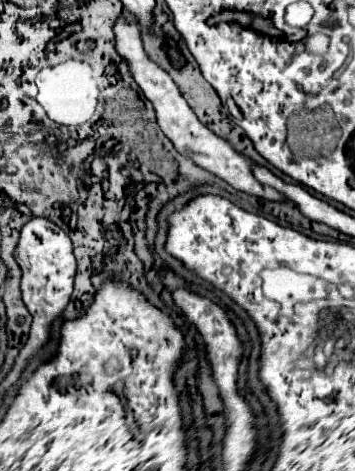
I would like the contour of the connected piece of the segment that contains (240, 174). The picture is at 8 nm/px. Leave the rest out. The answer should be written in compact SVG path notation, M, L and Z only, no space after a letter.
M117 21L115 25L115 37L117 37L117 53L129 61L131 65L131 75L133 79L139 83L143 95L153 103L155 113L157 113L157 123L163 129L163 133L173 141L173 145L177 147L177 151L185 157L189 157L193 163L197 163L199 167L207 169L209 173L221 177L223 181L227 181L231 187L269 199L269 201L283 201L283 195L279 195L275 189L261 185L253 173L251 173L251 165L247 159L243 159L229 143L225 143L225 139L221 139L219 135L215 135L211 129L207 129L203 123L199 123L199 119L195 117L195 113L191 111L191 107L187 105L187 101L183 99L179 87L175 85L175 81L169 77L167 71L163 71L161 67L157 67L143 51L141 45L141 31L135 23L127 23L127 21Z

